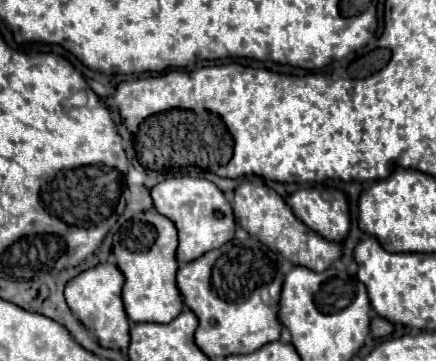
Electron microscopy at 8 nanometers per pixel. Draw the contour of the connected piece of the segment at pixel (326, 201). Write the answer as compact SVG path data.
M302 188L286 198L298 220L330 242L342 242L350 228L346 196L336 188Z

